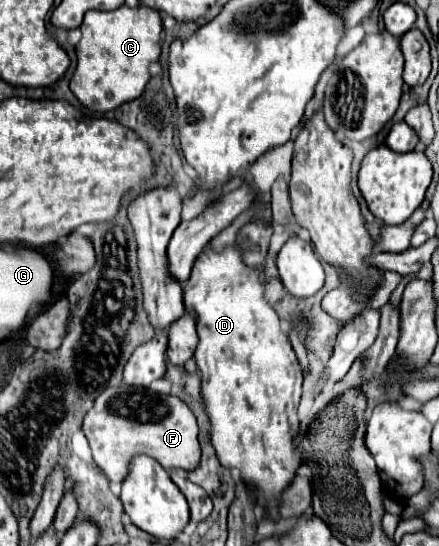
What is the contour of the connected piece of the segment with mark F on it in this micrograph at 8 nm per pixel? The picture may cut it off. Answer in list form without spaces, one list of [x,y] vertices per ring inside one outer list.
[[[118,386],[106,388],[84,418],[82,432],[90,442],[94,464],[110,482],[122,482],[128,474],[128,462],[136,454],[158,460],[164,468],[192,470],[200,458],[198,424],[190,408],[176,396],[158,394],[148,388]]]

